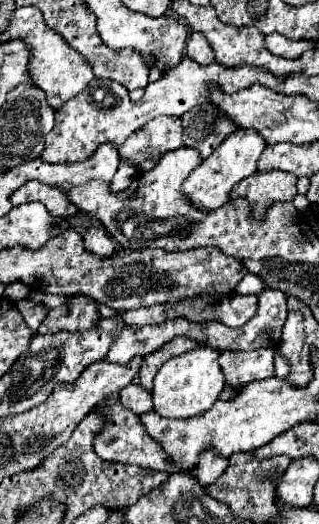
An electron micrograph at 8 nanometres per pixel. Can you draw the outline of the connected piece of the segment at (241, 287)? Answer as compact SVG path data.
M246 274L236 286L236 294L260 294L264 288L266 284L256 274Z

